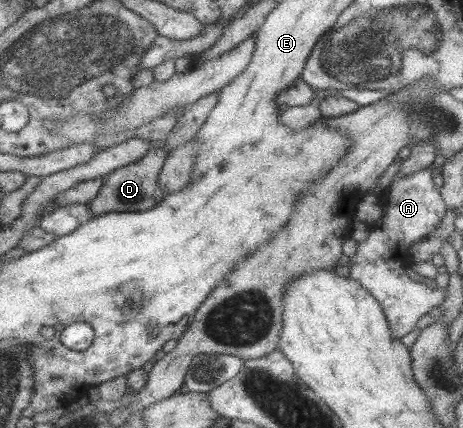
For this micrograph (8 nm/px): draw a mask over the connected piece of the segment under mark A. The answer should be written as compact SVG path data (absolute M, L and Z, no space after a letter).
M426 168L406 177L395 175L390 186L380 196L382 216L372 223L372 227L380 228L369 231L367 238L359 241L354 254L349 256L350 271L347 278L359 283L378 301L392 337L395 338L414 331L420 317L429 309L437 307L444 297L444 290L420 285L408 277L405 271L412 262L409 257L410 246L429 238L447 212L432 177L432 171Z

